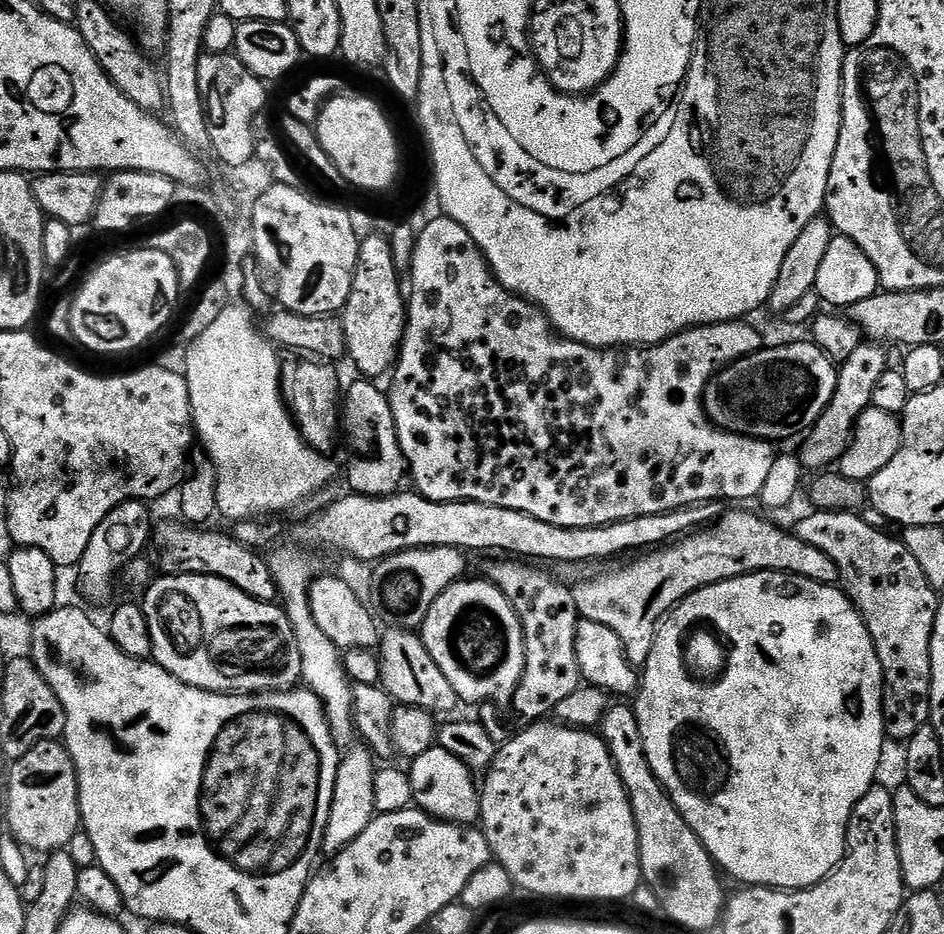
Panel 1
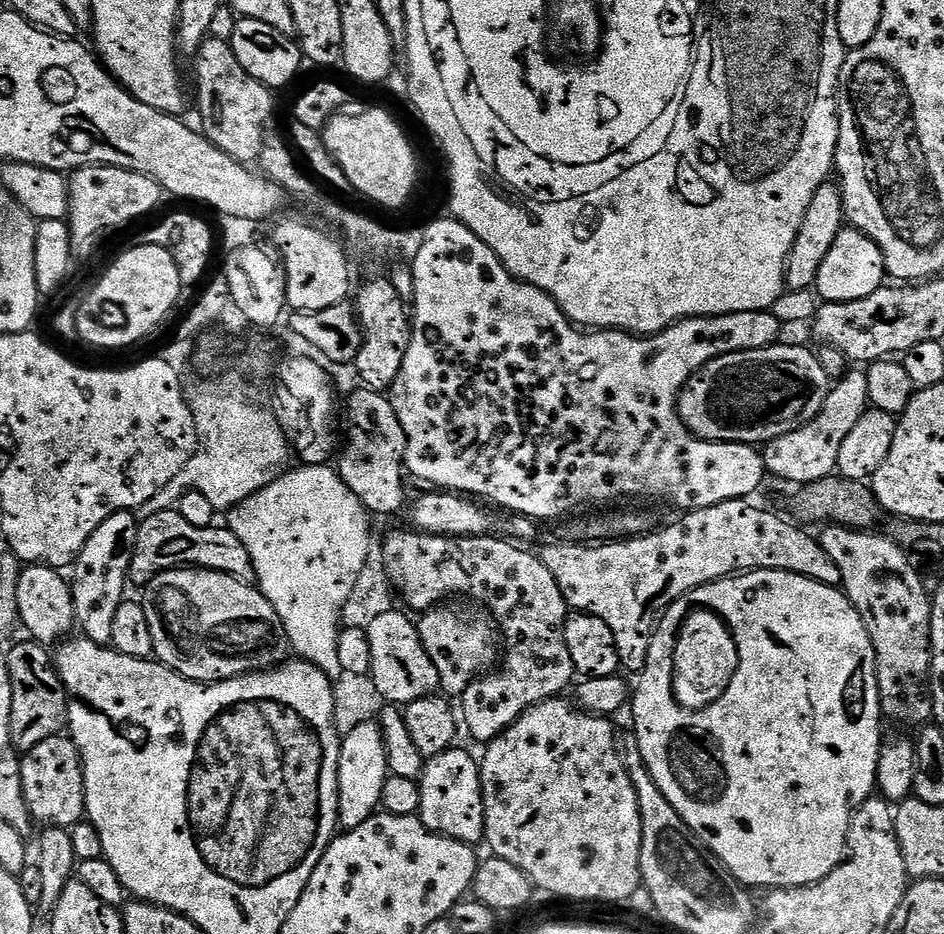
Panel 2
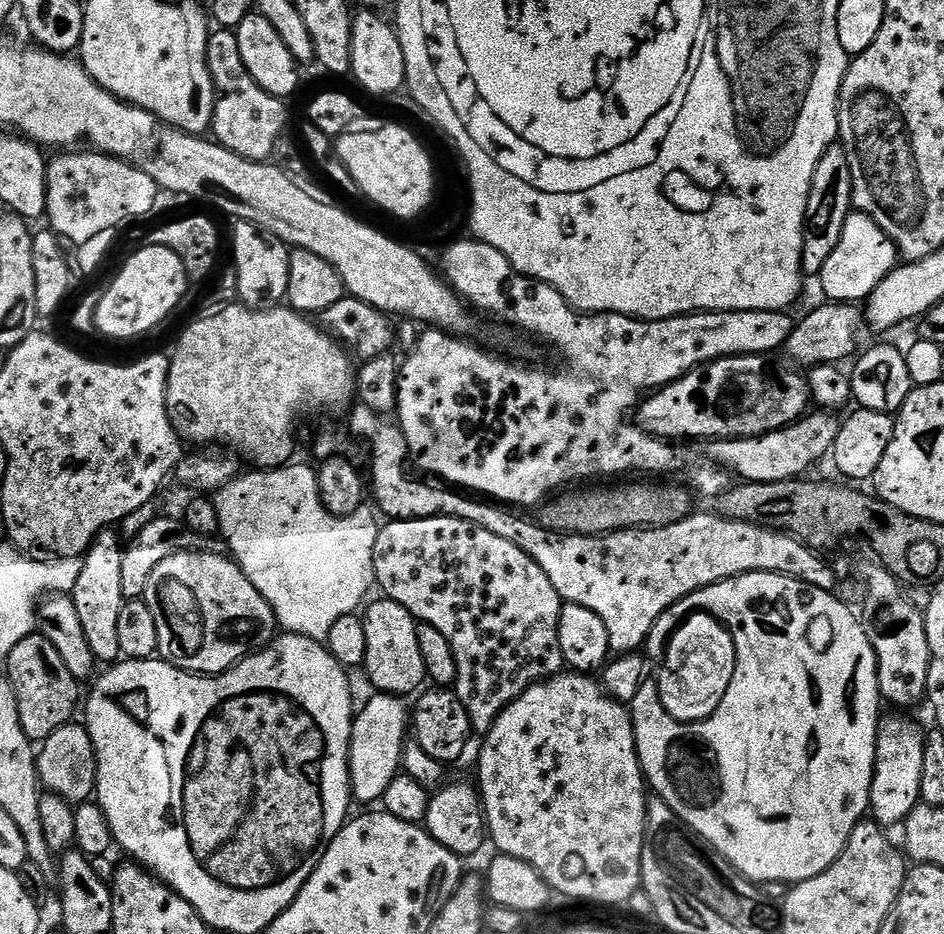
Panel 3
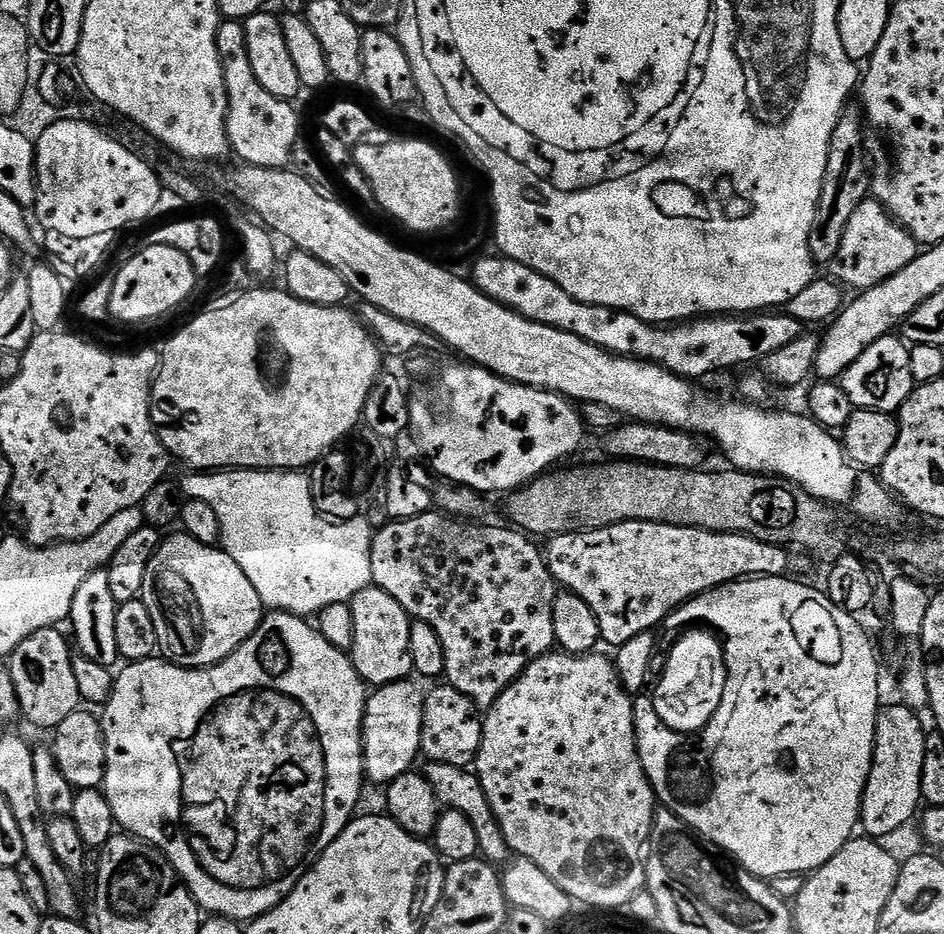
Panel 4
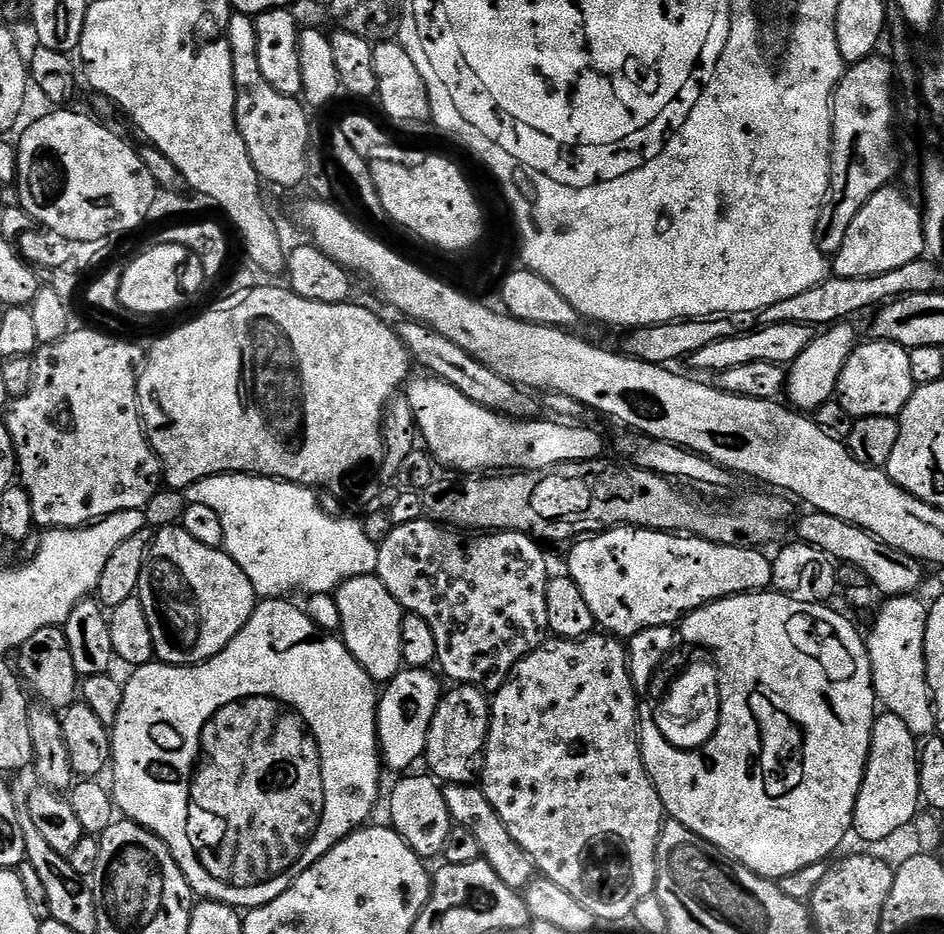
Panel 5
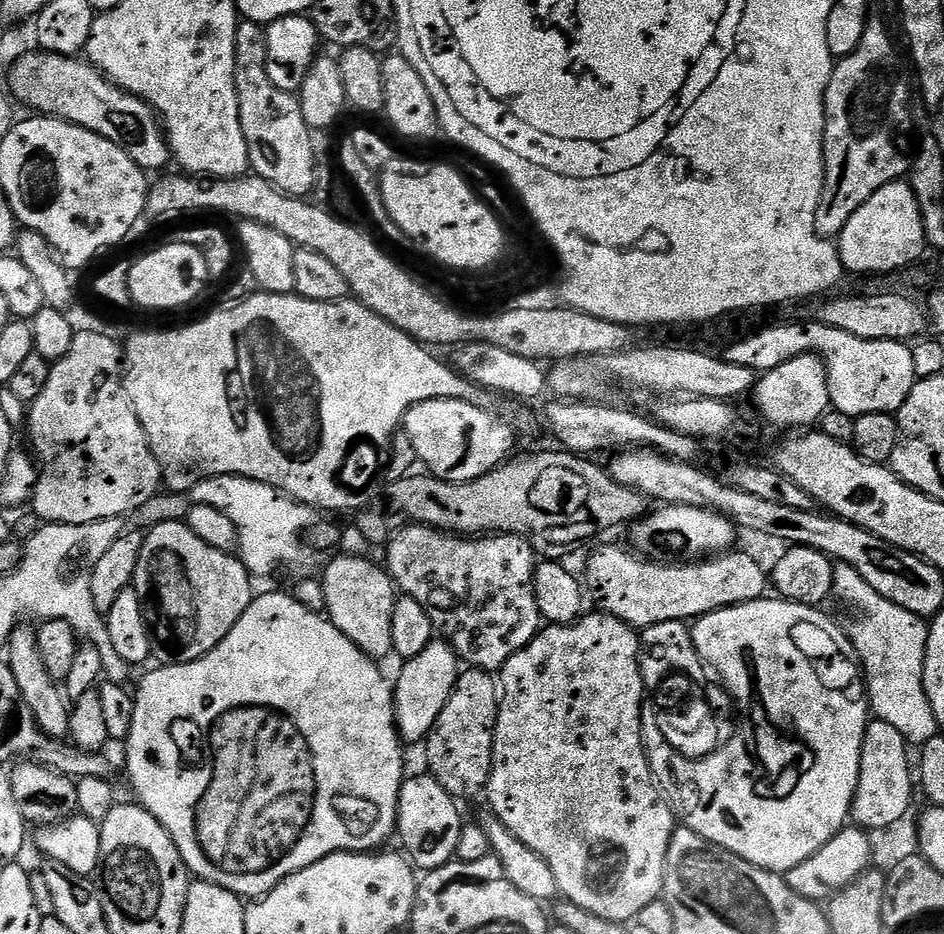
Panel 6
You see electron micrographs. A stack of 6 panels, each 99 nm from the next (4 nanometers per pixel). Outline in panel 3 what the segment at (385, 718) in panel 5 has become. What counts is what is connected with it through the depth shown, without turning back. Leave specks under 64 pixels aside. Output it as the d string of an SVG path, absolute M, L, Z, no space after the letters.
M372 694L364 709L355 713L352 721L352 741L348 755L348 769L352 779L352 794L364 806L383 801L386 786L401 775L404 763L404 746L410 736L410 708L399 696Z

